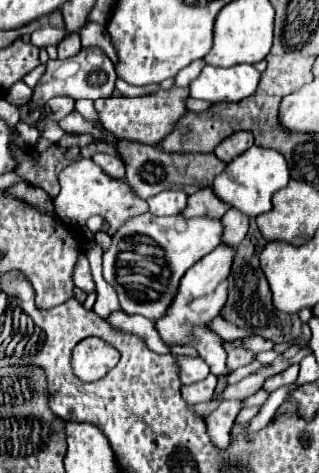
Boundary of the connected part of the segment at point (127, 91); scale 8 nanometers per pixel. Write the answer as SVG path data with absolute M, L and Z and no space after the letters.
M117 79L115 83L116 89L121 91L121 95L125 97L137 97L137 95L147 95L147 93L153 93L159 89L159 85L145 85L145 87L133 87L129 83L123 83L122 79Z

